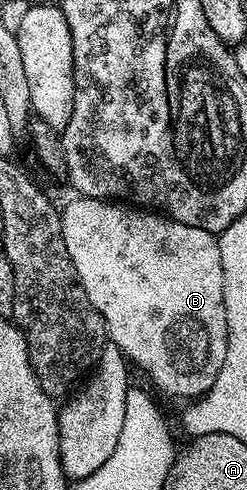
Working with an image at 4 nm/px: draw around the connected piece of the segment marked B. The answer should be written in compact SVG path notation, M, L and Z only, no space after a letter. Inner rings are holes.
M80 196L74 199L61 210L63 244L67 244L67 256L71 256L91 304L103 316L108 341L121 349L136 369L146 370L163 393L199 399L215 384L227 356L229 333L217 238L203 228L179 224L174 218L132 204Z

